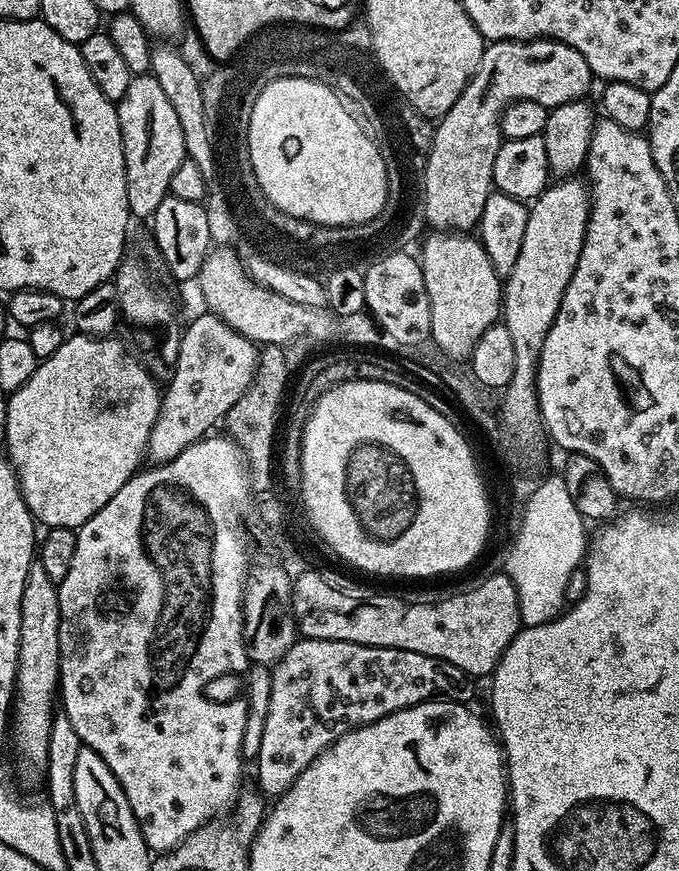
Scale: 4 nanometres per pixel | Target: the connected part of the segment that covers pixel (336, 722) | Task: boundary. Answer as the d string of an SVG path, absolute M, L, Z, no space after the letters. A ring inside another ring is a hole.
M297 639L295 644L290 646L288 653L278 662L271 665L272 685L270 686L270 714L266 716L266 730L262 732L262 746L258 750L254 767L256 767L256 780L259 791L265 797L279 798L283 796L286 789L298 779L302 770L310 766L315 760L330 747L340 736L352 732L356 728L361 728L367 724L378 722L386 714L394 714L403 708L409 708L415 704L421 704L423 700L431 700L439 697L448 688L448 672L441 661L435 660L433 656L426 654L414 654L414 650L394 650L393 648L379 648L378 646L362 646L358 642L338 642L337 640L305 640Z

